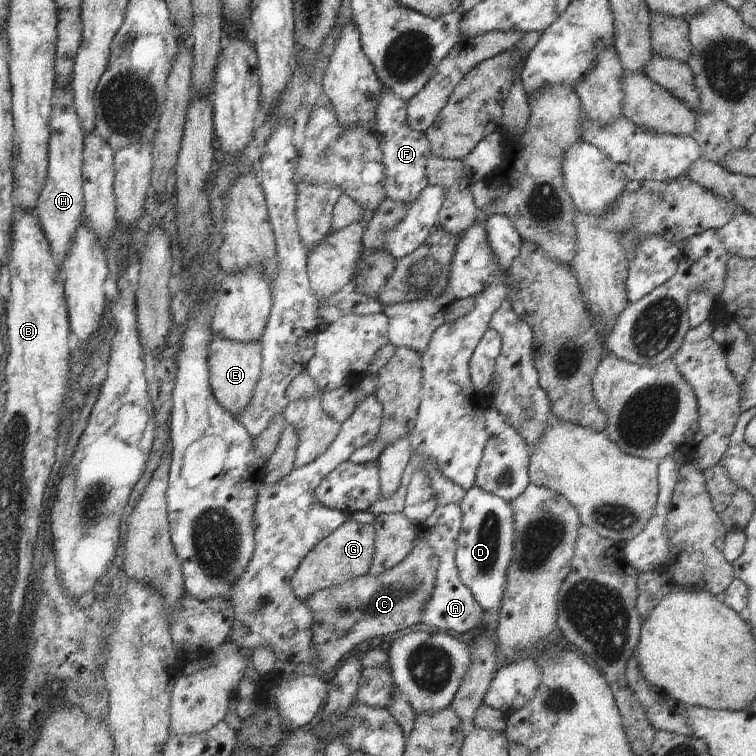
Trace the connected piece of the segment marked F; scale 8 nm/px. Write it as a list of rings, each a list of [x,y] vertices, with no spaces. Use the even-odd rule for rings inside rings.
[[[383,90],[378,104],[378,124],[374,128],[383,149],[384,163],[388,172],[386,193],[390,199],[414,205],[422,196],[423,190],[430,184],[426,166],[428,156],[432,154],[432,144],[426,133],[416,131],[408,121],[408,106],[391,90]]]

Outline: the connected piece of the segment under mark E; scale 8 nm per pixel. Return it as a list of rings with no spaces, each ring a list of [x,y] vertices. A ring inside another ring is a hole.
[[[214,338],[210,344],[210,381],[215,396],[232,414],[243,412],[252,402],[262,377],[262,342],[242,343],[228,338]]]

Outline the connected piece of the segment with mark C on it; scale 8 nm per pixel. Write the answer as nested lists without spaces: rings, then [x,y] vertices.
[[[416,539],[410,555],[387,572],[354,578],[304,600],[316,614],[313,626],[316,658],[311,664],[328,679],[339,660],[361,642],[385,638],[422,622],[427,602],[434,594],[439,565],[434,548],[425,539]]]

